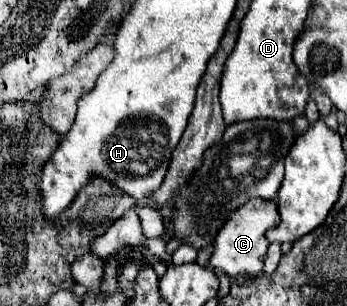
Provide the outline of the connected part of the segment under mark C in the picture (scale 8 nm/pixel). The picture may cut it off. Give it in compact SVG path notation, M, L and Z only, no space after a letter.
M255 198L247 204L243 204L239 210L233 212L233 216L225 222L225 226L219 230L215 242L213 242L213 252L209 258L209 266L215 272L225 272L229 276L229 280L245 280L245 278L253 278L259 272L263 272L263 258L267 252L267 238L265 232L271 226L279 224L279 212L277 212L277 204L275 202L267 202L261 198Z

